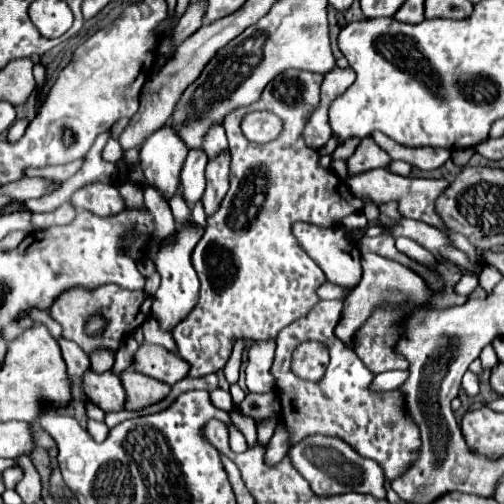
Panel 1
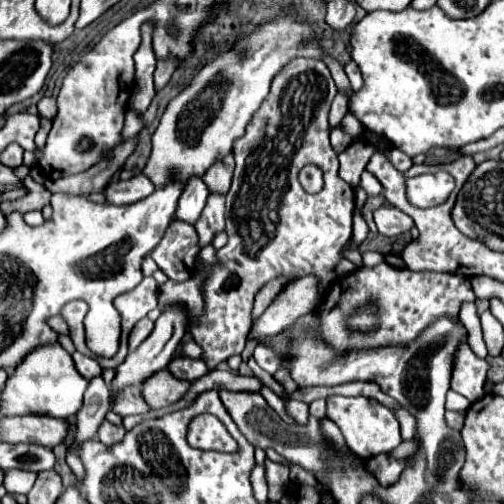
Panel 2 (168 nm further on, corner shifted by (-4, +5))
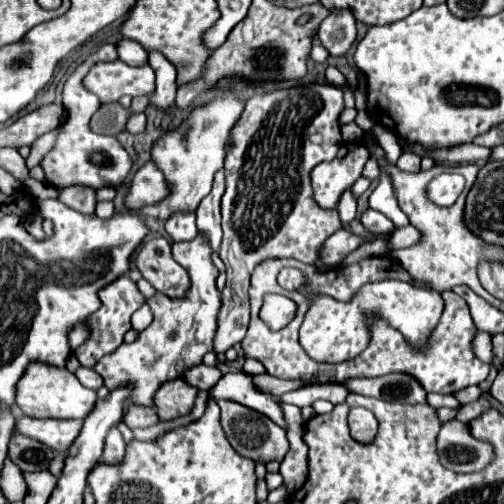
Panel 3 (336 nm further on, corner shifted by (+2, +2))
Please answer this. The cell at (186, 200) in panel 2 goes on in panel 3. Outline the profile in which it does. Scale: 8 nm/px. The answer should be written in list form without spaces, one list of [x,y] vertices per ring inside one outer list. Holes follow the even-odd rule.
[[[180,211],[174,213],[166,223],[164,223],[166,233],[172,237],[172,241],[190,241],[196,237],[196,215],[194,211]]]

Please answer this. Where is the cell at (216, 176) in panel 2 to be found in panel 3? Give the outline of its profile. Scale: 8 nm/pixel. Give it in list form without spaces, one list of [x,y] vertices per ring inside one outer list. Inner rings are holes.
[[[220,169],[214,175],[214,185],[208,197],[200,201],[196,207],[196,225],[198,229],[208,237],[214,251],[218,251],[222,241],[222,229],[220,229],[220,199],[224,195],[224,169]]]

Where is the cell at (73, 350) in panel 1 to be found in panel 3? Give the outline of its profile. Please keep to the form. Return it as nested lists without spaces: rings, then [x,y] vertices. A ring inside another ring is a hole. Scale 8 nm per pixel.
[[[78,367],[76,373],[74,373],[88,389],[98,389],[102,385],[100,381],[100,375],[94,371],[94,369],[88,369],[88,367]]]

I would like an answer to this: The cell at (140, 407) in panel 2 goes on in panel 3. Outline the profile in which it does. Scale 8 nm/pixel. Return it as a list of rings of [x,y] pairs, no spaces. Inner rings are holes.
[[[130,403],[128,409],[126,409],[126,415],[124,415],[124,423],[130,427],[130,429],[136,429],[136,427],[150,427],[154,423],[158,423],[158,415],[152,407],[148,405],[138,405],[138,403]]]

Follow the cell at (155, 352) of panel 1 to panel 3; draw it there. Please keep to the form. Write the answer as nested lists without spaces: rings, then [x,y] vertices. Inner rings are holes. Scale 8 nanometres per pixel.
[[[194,365],[192,369],[188,369],[184,375],[184,381],[190,383],[196,389],[212,389],[216,385],[216,381],[222,377],[218,367],[208,367],[208,365]]]

